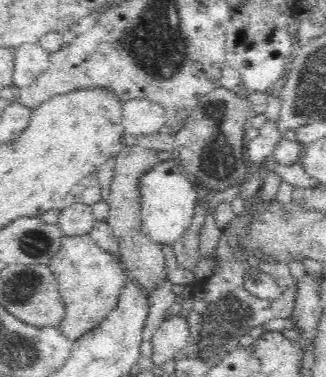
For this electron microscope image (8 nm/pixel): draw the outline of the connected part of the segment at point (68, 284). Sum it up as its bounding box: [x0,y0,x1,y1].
[49,234,127,343]

